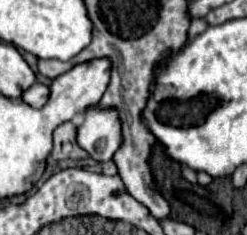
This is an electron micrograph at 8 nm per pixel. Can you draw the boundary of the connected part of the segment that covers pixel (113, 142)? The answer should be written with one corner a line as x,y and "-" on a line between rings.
96,106
88,108
86,120
78,128
78,144
98,162
112,160
120,146
120,120
116,120
116,112
100,112

